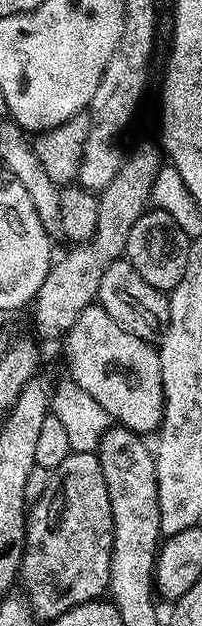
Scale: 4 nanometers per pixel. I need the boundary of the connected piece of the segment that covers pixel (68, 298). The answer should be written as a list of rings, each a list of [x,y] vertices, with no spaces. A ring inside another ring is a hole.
[[[139,146],[132,154],[130,151],[126,155],[121,172],[117,172],[117,176],[113,178],[113,184],[98,191],[97,228],[91,239],[72,245],[63,262],[52,261],[51,270],[45,276],[33,303],[34,333],[40,339],[59,340],[67,335],[69,328],[77,324],[81,312],[85,312],[85,308],[98,299],[101,276],[105,276],[105,268],[126,255],[129,232],[133,232],[133,224],[137,224],[137,220],[149,208],[151,189],[161,167],[160,151],[156,147],[155,150],[151,146]]]

